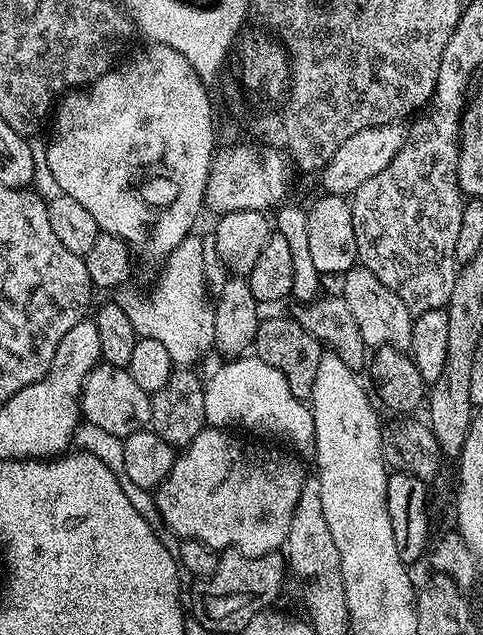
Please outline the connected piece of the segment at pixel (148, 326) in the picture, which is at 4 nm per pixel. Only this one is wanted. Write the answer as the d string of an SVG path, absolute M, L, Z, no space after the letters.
M198 234L186 237L161 265L162 277L150 300L130 296L121 301L122 308L139 337L156 339L168 350L174 366L194 366L209 348L215 347L214 304L206 293L206 248Z

